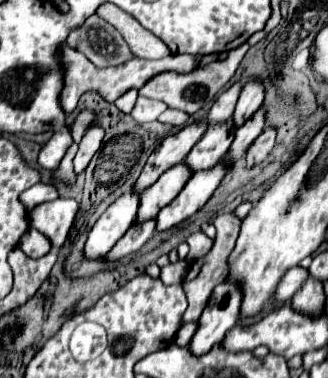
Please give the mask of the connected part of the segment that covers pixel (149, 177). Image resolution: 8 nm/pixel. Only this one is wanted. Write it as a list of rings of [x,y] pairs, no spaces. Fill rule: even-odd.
[[[205,121],[201,123],[193,123],[183,127],[181,131],[165,137],[159,147],[155,149],[153,155],[149,155],[139,179],[133,185],[133,191],[143,193],[145,189],[149,189],[167,169],[171,169],[173,165],[181,163],[187,153],[193,149],[193,145],[201,139],[201,135],[207,131]]]

